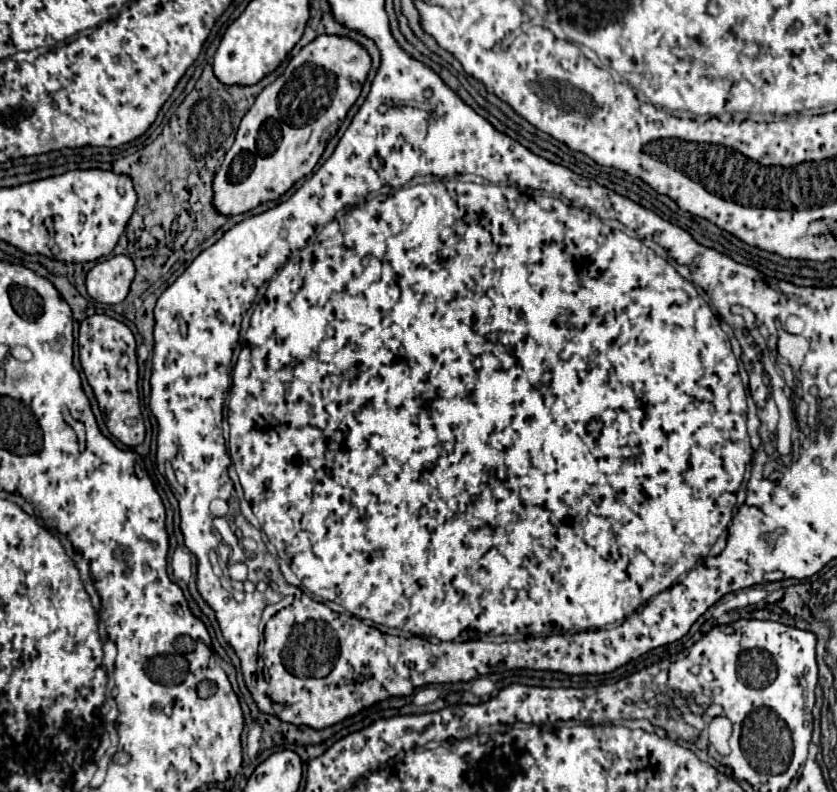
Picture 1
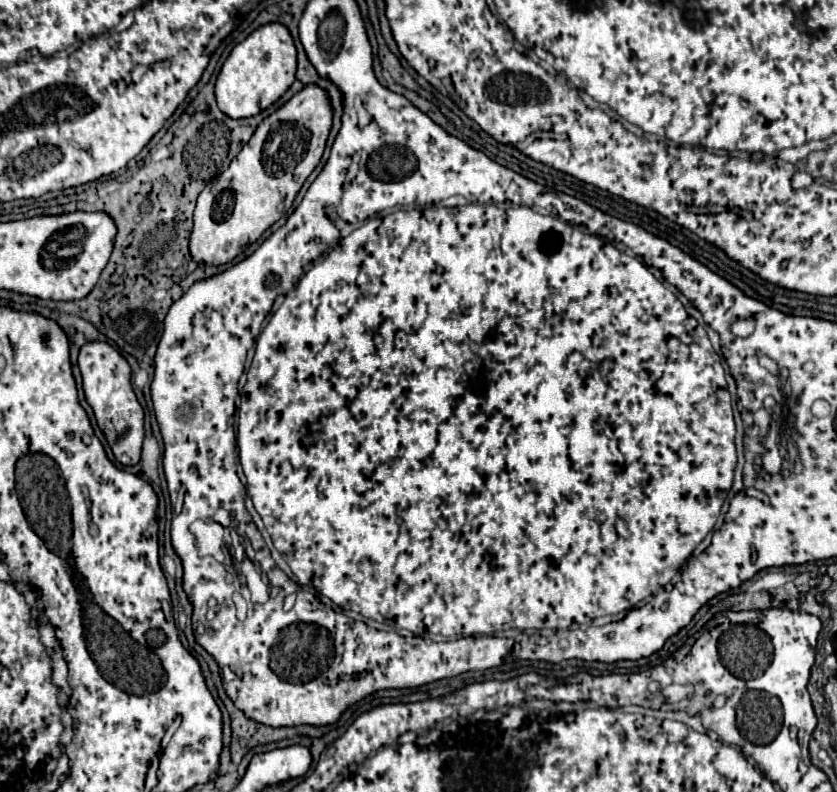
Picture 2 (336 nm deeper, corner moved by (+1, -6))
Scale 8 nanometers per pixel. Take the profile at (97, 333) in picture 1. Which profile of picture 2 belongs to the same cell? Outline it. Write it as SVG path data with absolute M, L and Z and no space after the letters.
M90 341L82 347L78 355L78 367L82 373L86 401L94 409L96 423L106 435L114 457L122 465L136 465L140 461L140 449L144 439L144 411L132 389L132 373L128 361L112 345L104 341Z

